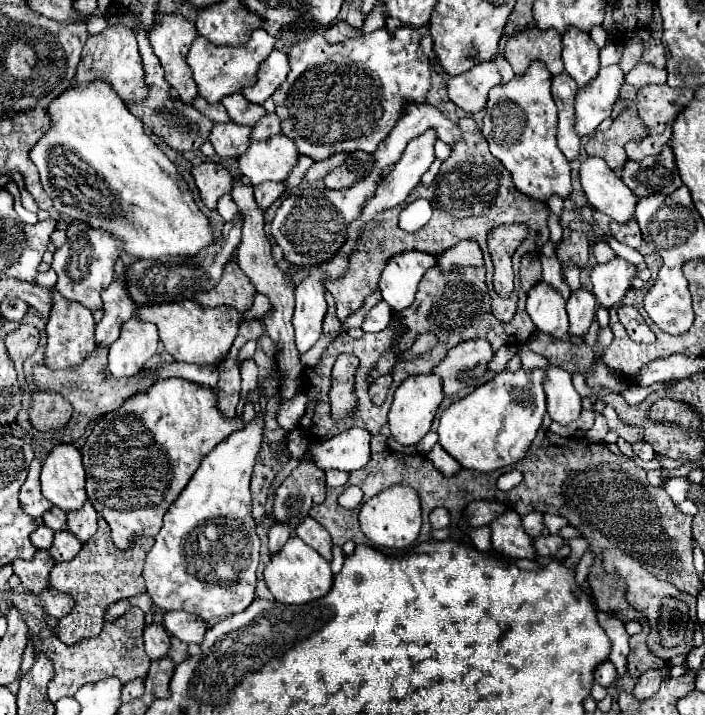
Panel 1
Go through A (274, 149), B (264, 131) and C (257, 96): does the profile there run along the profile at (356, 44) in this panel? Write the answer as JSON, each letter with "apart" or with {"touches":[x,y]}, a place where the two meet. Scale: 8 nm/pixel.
{"A":{"touches":[294,141]},"B":{"touches":[279,122]},"C":{"touches":[287,73]}}

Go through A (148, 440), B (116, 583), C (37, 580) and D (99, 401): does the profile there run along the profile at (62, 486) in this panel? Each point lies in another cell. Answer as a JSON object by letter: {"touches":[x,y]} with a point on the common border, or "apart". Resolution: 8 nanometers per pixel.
{"A":{"touches":[85,476]},"B":"apart","C":"apart","D":{"touches":[65,442]}}

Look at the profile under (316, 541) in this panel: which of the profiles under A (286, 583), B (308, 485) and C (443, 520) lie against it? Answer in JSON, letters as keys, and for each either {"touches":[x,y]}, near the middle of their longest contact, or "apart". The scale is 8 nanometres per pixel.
{"A":{"touches":[312,547]},"B":{"touches":[300,522]},"C":"apart"}

